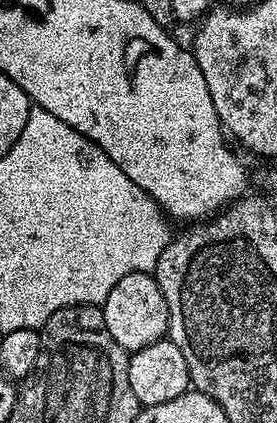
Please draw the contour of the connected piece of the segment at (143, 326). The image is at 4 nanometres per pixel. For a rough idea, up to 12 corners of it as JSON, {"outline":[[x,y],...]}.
{"outline":[[128,273],[101,309],[131,353],[167,338],[168,301],[150,273]]}

